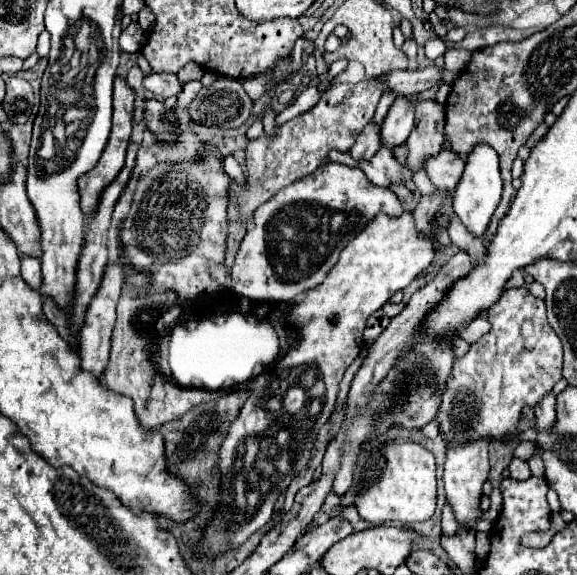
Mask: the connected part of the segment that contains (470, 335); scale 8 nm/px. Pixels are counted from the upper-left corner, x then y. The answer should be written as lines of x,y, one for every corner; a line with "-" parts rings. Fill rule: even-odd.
475,318
471,324
469,324
469,330
465,330
465,336
461,336
465,342
473,344
481,338
481,334
487,334
489,332
489,320
487,318

